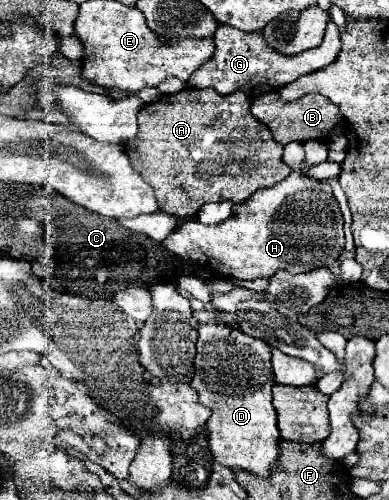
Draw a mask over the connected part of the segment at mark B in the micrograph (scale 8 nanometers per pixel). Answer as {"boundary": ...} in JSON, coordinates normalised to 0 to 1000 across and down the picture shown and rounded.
{"boundary":[[[689,184],[689,188],[663,192],[648,204],[648,228],[668,244],[679,244],[694,256],[704,280],[730,292],[746,284],[787,284],[792,276],[812,276],[823,284],[848,284],[853,272],[884,264],[884,248],[889,248],[874,220],[843,196],[817,192],[817,188],[792,188],[756,204],[725,204],[710,184]]]}

